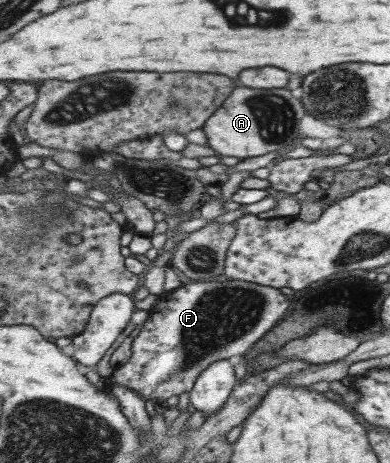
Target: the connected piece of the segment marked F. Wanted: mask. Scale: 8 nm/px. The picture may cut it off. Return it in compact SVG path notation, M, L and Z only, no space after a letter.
M209 280L181 285L173 292L165 292L158 298L158 304L149 311L150 316L131 344L131 357L123 364L114 367L108 381L113 385L124 385L136 391L147 401L166 401L173 395L183 395L191 391L199 374L209 365L222 359L238 360L255 343L277 325L277 321L289 309L289 299L279 289L249 283L241 280L223 282Z

